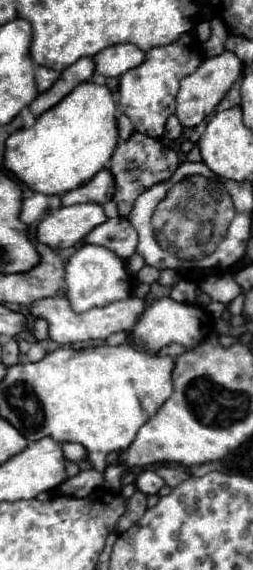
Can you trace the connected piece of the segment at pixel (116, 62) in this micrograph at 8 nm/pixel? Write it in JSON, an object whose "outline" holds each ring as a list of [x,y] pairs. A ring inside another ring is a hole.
{"outline":[[[116,44],[116,46],[104,48],[102,52],[98,52],[94,56],[96,72],[102,76],[118,78],[128,68],[136,68],[136,64],[142,64],[144,56],[146,56],[146,52],[142,52],[134,44]]]}

